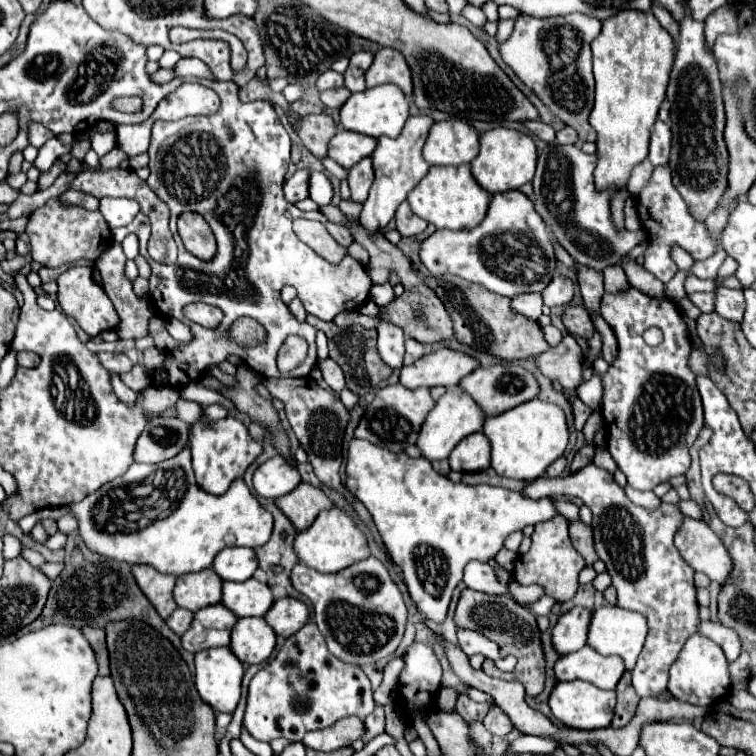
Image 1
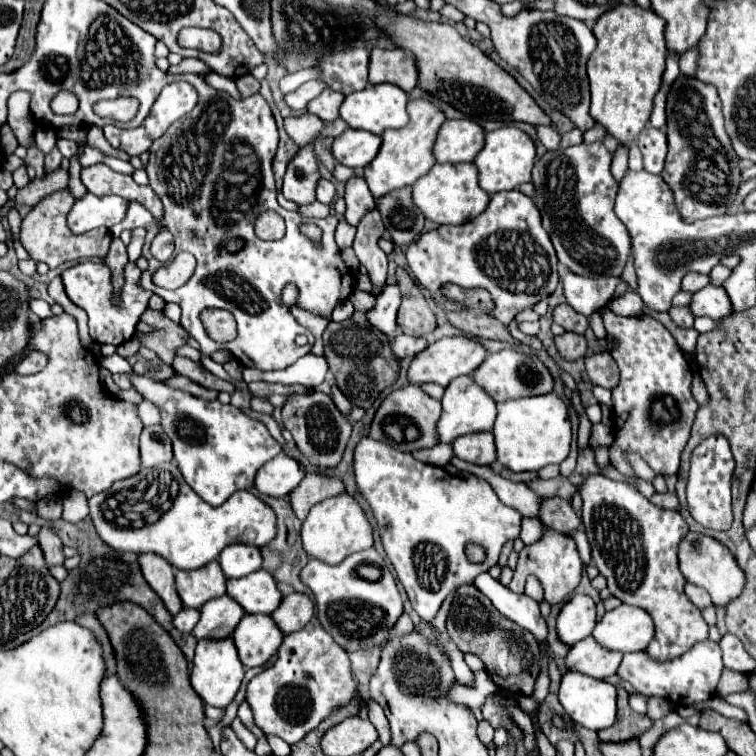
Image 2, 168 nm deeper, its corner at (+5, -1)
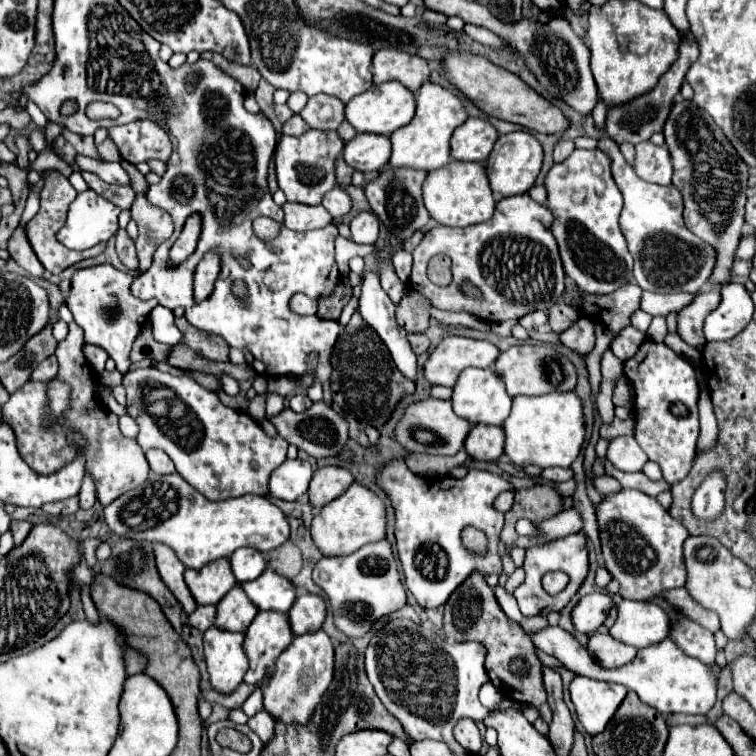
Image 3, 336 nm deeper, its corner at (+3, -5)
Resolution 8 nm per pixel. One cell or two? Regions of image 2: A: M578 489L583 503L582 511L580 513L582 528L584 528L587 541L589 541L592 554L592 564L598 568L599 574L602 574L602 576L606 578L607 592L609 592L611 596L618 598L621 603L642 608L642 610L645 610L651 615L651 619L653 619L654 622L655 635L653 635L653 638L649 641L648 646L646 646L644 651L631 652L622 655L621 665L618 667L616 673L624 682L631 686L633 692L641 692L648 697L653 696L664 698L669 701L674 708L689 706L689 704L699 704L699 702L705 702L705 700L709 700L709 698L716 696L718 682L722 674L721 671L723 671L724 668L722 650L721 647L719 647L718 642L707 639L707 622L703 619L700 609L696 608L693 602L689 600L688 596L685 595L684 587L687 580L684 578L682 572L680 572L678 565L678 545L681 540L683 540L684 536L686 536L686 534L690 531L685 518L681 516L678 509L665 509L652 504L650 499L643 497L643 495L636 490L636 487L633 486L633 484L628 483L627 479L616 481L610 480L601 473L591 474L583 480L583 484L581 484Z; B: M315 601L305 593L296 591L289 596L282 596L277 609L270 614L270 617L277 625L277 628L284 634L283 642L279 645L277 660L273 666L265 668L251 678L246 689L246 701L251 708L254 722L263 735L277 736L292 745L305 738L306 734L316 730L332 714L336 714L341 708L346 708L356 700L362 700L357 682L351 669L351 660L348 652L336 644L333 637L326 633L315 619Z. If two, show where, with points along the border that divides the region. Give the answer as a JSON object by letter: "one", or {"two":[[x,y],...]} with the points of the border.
{"A":{"two":[[706,639],[691,645],[683,653],[662,661],[651,658],[643,651]]},"B":{"two":[[314,618],[302,628],[284,635]]}}

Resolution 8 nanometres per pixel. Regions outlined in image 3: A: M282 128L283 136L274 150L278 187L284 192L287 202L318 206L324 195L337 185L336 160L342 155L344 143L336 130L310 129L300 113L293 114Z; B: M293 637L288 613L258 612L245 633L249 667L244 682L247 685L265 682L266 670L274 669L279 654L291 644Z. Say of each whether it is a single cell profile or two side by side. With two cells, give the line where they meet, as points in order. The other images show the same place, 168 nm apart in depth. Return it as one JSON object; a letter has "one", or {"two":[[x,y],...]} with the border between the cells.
{"A":{"two":[[309,129],[299,135],[283,135]]},"B":"one"}

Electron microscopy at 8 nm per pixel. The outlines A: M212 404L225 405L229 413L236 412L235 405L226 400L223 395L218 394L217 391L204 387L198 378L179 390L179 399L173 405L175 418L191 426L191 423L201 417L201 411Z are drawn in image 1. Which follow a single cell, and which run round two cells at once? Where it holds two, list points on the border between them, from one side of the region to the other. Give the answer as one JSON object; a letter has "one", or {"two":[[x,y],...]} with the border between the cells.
{"A":{"two":[[179,398],[193,400],[203,408]]}}

